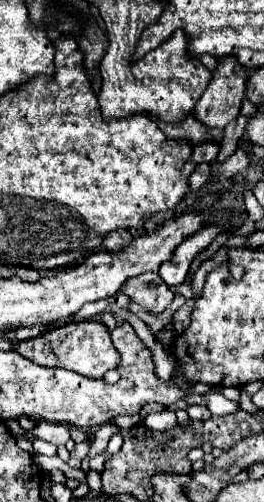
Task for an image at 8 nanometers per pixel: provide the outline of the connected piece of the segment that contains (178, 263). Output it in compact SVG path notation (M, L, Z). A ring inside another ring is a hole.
M207 227L205 231L195 233L193 237L185 239L185 243L181 243L181 247L177 247L177 251L173 251L173 259L165 261L159 269L161 279L171 287L171 285L181 285L187 279L187 271L189 265L193 261L193 257L203 251L205 247L209 247L209 243L221 233L225 231L225 227Z

